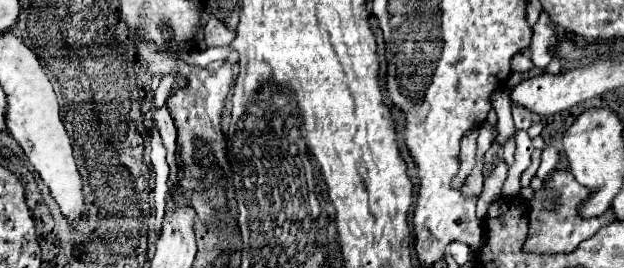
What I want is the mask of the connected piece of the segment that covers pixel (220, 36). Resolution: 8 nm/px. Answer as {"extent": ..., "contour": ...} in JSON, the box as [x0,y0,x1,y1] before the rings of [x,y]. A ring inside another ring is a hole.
{"extent":[204,17,236,47],"contour":[[[210,17],[206,27],[204,27],[204,41],[208,47],[218,47],[218,45],[230,45],[232,39],[236,37],[234,31],[230,31],[226,27],[226,23],[222,23],[216,17]]]}

